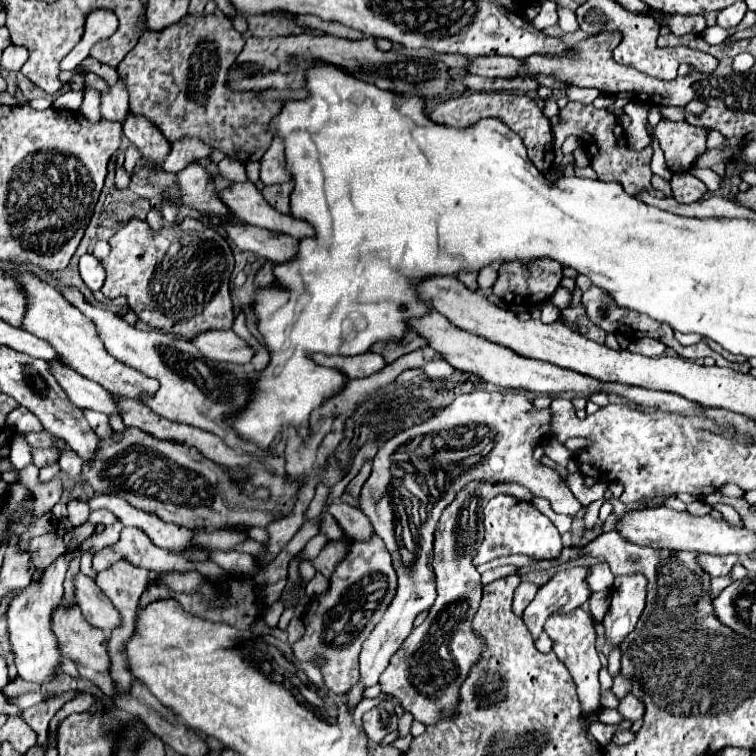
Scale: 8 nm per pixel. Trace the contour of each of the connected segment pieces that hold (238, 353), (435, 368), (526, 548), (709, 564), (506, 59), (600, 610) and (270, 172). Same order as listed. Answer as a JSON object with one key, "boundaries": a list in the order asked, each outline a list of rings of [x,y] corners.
{"boundaries":[[[[232,330],[202,332],[200,336],[194,336],[192,342],[196,342],[196,348],[200,348],[200,352],[210,360],[248,364],[254,356],[254,348],[250,348]]],[[[432,360],[432,362],[426,362],[424,366],[422,366],[422,370],[430,376],[430,378],[448,378],[454,370],[452,370],[452,366],[448,364],[448,362],[442,362],[442,360]]],[[[500,494],[500,496],[492,498],[486,506],[486,536],[484,536],[482,544],[476,548],[472,562],[478,566],[478,564],[490,562],[500,556],[510,556],[510,554],[524,554],[524,556],[532,558],[534,562],[556,560],[556,558],[560,558],[562,548],[564,546],[562,546],[560,532],[544,514],[540,514],[534,508],[532,502]]],[[[704,554],[698,556],[700,568],[706,574],[710,574],[712,578],[714,576],[726,576],[736,562],[738,562],[738,556],[704,556]]],[[[478,56],[478,58],[472,58],[466,72],[478,74],[478,76],[512,78],[512,72],[516,72],[516,64],[520,64],[520,60],[510,56]]],[[[596,592],[590,596],[590,602],[588,602],[588,608],[594,616],[596,622],[602,622],[606,612],[608,612],[608,606],[610,606],[610,600],[608,600],[608,592]]],[[[280,138],[272,140],[272,146],[266,150],[262,158],[262,168],[260,168],[260,180],[268,184],[280,184],[288,182],[290,174],[286,172],[286,156],[284,156],[284,142]]]]}

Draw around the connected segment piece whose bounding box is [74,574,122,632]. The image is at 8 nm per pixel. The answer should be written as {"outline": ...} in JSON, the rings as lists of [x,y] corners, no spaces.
{"outline":[[[84,574],[76,576],[76,598],[78,606],[88,620],[88,624],[112,632],[114,628],[122,626],[122,616],[114,608],[114,604],[108,600],[108,596],[96,586],[94,580],[90,580]]]}

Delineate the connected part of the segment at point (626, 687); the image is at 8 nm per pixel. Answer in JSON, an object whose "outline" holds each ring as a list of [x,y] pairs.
{"outline":[[[616,674],[614,676],[614,686],[612,686],[612,692],[618,696],[618,698],[624,698],[626,694],[630,694],[630,690],[632,690],[632,682],[624,676],[624,674]]]}

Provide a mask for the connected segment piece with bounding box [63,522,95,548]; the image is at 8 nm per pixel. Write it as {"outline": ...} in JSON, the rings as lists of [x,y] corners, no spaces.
{"outline":[[[87,522],[78,528],[64,534],[63,539],[68,548],[77,548],[87,538],[89,538],[95,529],[95,524]]]}

